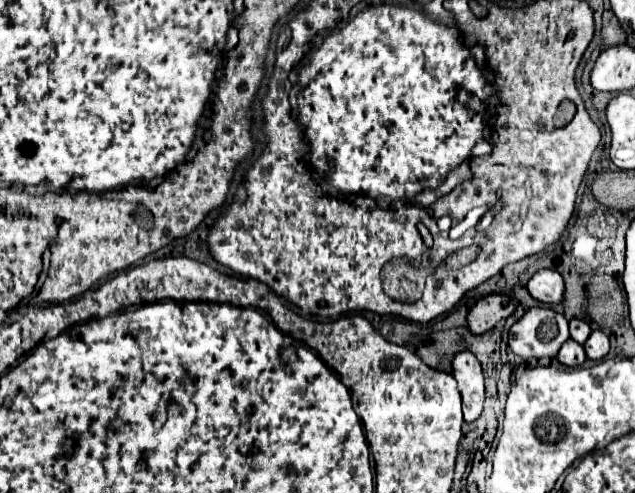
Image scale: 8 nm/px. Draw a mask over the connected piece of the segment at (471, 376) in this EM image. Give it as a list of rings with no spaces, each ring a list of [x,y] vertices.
[[[460,351],[454,355],[452,375],[458,381],[458,389],[462,395],[464,421],[472,423],[480,417],[484,403],[484,375],[480,361],[470,351]]]

